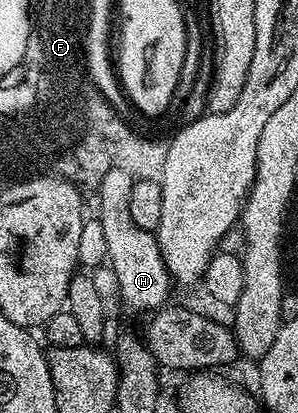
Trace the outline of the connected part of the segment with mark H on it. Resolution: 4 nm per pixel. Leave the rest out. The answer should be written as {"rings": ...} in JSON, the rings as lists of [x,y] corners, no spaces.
{"rings":[[[126,168],[112,169],[103,177],[97,188],[99,213],[97,220],[103,223],[106,236],[109,267],[112,267],[117,287],[124,303],[135,311],[146,313],[162,308],[168,302],[173,280],[166,269],[156,234],[139,227],[131,218],[131,187],[134,178]]]}

